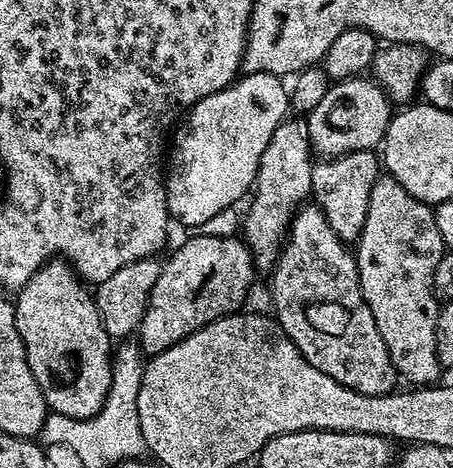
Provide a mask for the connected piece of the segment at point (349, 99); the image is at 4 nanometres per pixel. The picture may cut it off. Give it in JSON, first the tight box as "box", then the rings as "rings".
{"box":[306,76,393,159],"rings":[[[357,76],[341,82],[332,82],[328,87],[326,96],[322,96],[322,100],[318,100],[318,104],[314,104],[312,111],[306,115],[310,150],[313,155],[323,156],[325,159],[337,158],[339,154],[349,154],[355,150],[375,151],[383,143],[384,133],[390,124],[393,113],[393,103],[384,93],[379,82],[371,77]]]}

